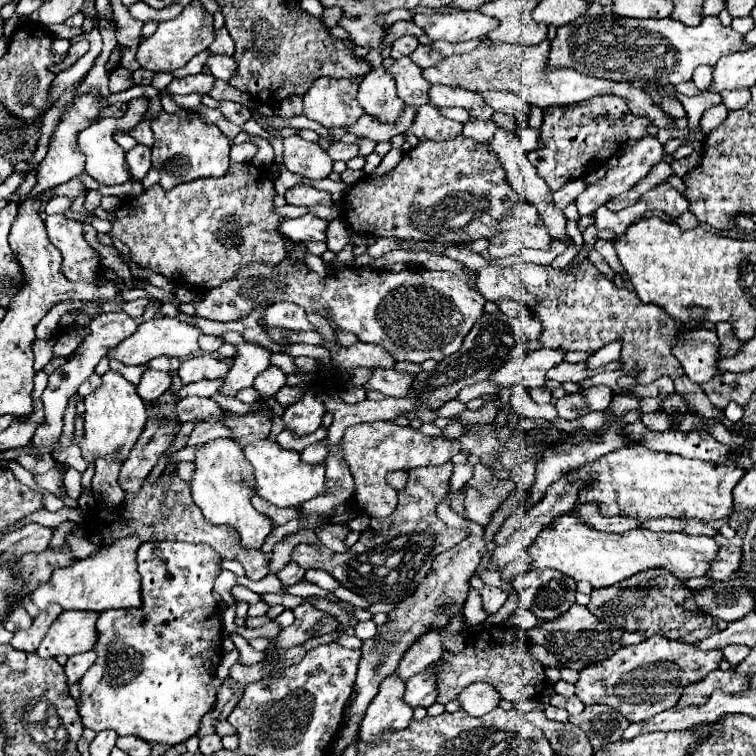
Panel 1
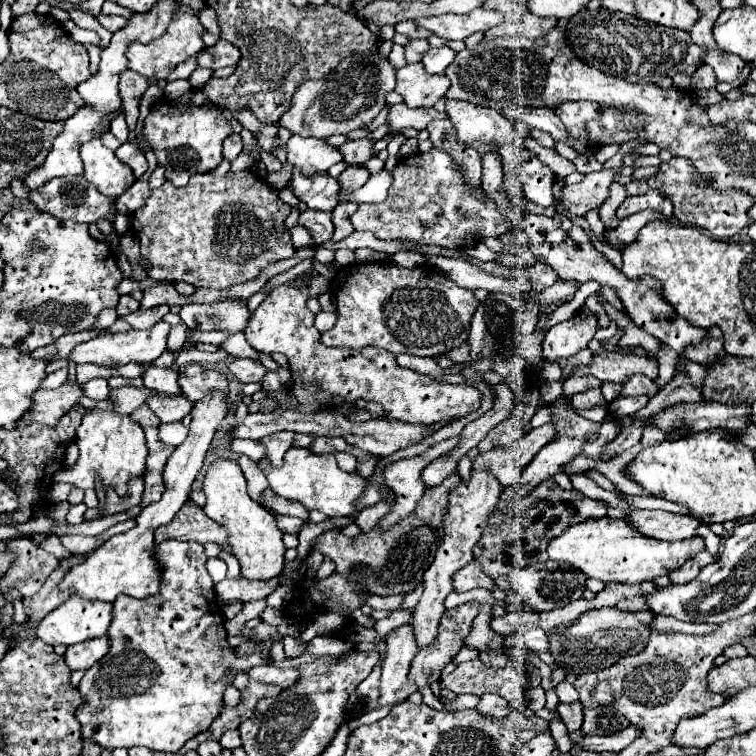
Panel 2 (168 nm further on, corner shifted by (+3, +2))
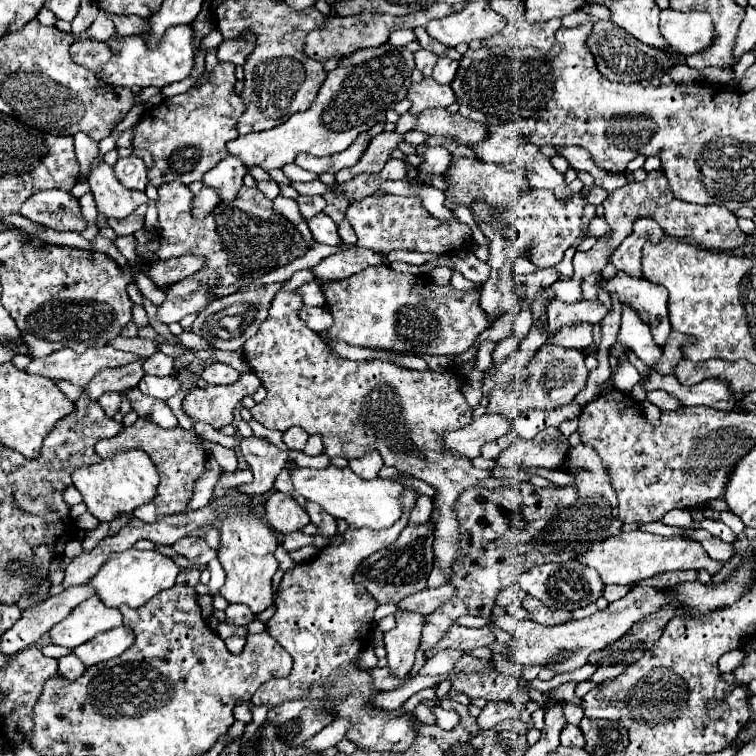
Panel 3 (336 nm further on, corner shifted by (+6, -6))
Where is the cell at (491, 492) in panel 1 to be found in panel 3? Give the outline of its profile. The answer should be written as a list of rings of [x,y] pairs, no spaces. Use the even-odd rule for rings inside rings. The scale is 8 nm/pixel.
[[[545,428],[533,440],[517,442],[507,450],[503,450],[495,458],[493,470],[519,468],[519,466],[557,470],[565,460],[567,452],[569,452],[569,444],[567,438],[559,432],[559,428]]]

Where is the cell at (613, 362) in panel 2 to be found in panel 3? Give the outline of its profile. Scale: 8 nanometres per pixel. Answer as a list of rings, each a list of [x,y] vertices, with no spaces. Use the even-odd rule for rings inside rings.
[[[649,370],[647,378],[641,380],[645,392],[649,390],[665,390],[669,394],[673,394],[681,404],[701,404],[701,406],[709,406],[709,408],[717,408],[717,410],[737,410],[739,402],[733,398],[729,384],[725,380],[703,380],[701,384],[695,386],[683,386],[681,382],[677,382],[675,374],[659,374],[657,370]]]

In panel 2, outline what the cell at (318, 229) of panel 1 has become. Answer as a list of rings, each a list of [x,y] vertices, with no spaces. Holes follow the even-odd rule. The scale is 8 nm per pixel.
[[[304,210],[298,218],[298,224],[304,226],[310,236],[314,238],[316,244],[322,244],[332,238],[334,234],[334,224],[332,224],[332,214],[330,212],[320,212],[320,210]]]

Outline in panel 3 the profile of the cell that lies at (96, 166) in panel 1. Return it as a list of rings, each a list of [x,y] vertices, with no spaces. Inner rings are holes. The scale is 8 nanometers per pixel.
[[[103,160],[91,170],[87,178],[91,192],[97,202],[97,212],[107,218],[125,218],[137,210],[137,206],[147,204],[147,194],[141,190],[125,188],[113,174],[113,168]]]

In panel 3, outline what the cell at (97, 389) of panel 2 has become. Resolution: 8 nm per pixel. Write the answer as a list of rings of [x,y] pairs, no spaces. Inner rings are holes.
[[[105,392],[97,402],[99,402],[99,406],[103,408],[103,412],[105,412],[109,418],[113,418],[115,412],[119,410],[121,394],[119,394],[119,392]]]

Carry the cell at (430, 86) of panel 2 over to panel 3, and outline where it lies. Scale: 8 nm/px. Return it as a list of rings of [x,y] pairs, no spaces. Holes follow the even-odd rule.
[[[423,78],[421,82],[413,82],[407,98],[411,100],[411,114],[419,114],[425,108],[447,108],[455,102],[455,94],[449,84],[441,86],[433,78]]]

